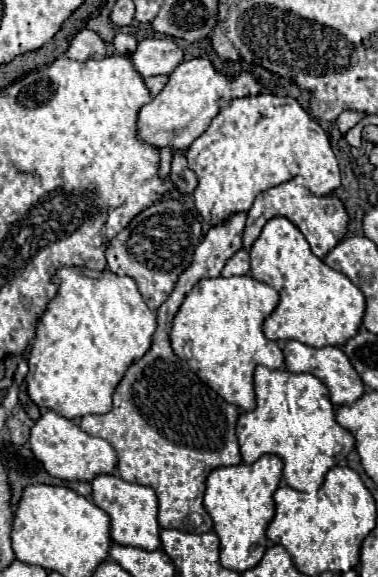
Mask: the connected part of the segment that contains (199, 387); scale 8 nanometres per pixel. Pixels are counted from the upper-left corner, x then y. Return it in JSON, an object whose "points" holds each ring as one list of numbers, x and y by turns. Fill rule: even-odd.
{"points":[[245,212,233,214,225,224,213,226,205,234,203,242,195,248,193,262,179,276,165,304,159,306,153,346,127,370,119,382,113,394,113,408,101,416,83,416,79,424,89,436,99,436,115,448,119,458,117,470,125,482,137,482,155,490,161,528,175,528,195,534,211,532,213,520,203,506,207,476,219,466,237,466,243,462,235,436,235,424,241,410,217,396,191,372,185,360,175,356,169,344,169,332,177,310,193,286,199,280,217,278,227,260,241,250,245,216],[191,514,199,514,203,522,199,526,189,526]]}

